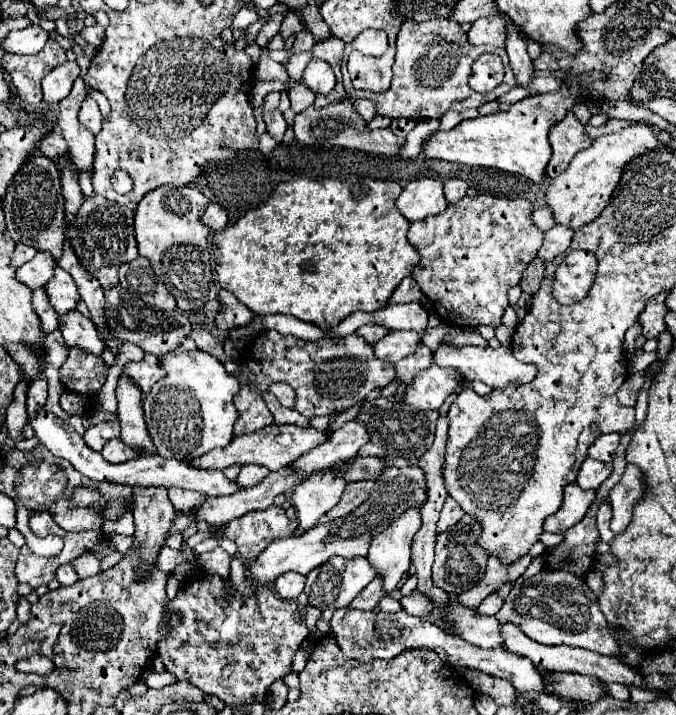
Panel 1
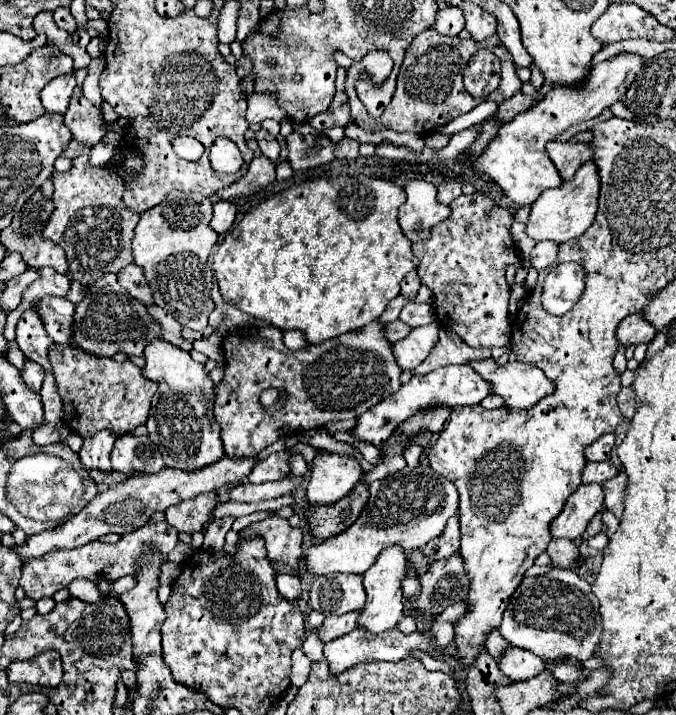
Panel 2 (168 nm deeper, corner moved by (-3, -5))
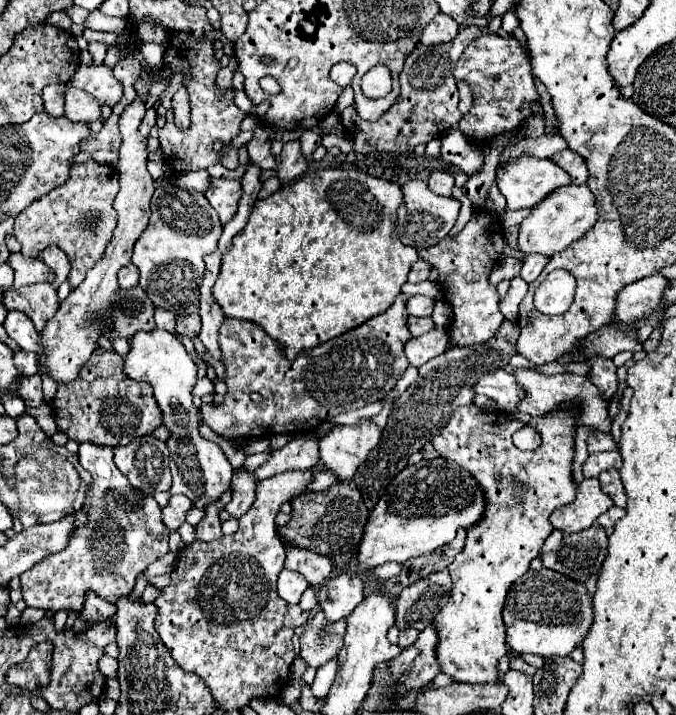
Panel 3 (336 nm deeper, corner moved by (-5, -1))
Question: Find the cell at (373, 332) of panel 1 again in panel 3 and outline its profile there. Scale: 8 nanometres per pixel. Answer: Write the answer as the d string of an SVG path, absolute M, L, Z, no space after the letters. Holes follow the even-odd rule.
M408 317L408 331L412 333L412 337L418 337L418 335L424 335L426 331L434 329L434 323L430 317Z

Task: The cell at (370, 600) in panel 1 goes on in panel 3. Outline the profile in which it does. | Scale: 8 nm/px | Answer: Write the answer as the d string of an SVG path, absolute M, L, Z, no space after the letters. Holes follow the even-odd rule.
M318 611L308 621L300 637L300 653L306 659L306 663L312 667L320 667L328 659L332 659L342 647L344 631L346 631L346 619L330 623L322 615L322 611Z

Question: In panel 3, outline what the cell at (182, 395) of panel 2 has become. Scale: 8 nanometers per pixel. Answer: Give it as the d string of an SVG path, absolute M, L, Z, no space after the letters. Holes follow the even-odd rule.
M154 329L148 333L138 331L132 339L130 355L124 359L124 373L134 381L146 381L152 385L154 397L162 411L164 427L170 431L166 445L170 447L172 487L168 495L182 493L190 497L196 507L206 507L216 501L230 487L234 467L226 459L220 445L206 441L198 431L202 417L192 401L192 387L198 381L198 367L186 347L164 329Z

